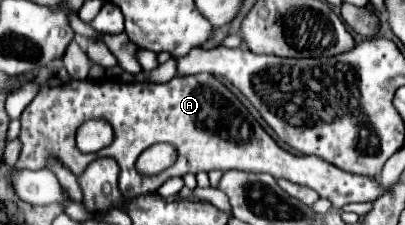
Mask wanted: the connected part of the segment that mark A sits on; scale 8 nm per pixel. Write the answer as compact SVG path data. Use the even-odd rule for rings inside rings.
M206 72L194 76L174 76L166 84L154 82L118 82L110 78L64 82L62 86L42 86L34 100L20 116L22 130L18 140L22 144L16 168L46 168L50 158L60 160L72 174L80 176L86 166L102 156L114 158L120 166L118 188L122 196L154 194L168 178L184 176L186 172L210 170L242 170L268 172L276 180L286 178L294 184L316 190L328 198L332 206L342 208L350 202L372 202L386 190L380 188L378 178L358 176L330 166L316 156L296 156L282 150L270 134L252 118L248 108L230 92L216 76ZM90 118L104 118L116 132L116 142L94 154L84 154L76 146L76 130ZM156 142L170 142L178 150L178 160L162 170L158 176L144 176L136 170L138 156Z

